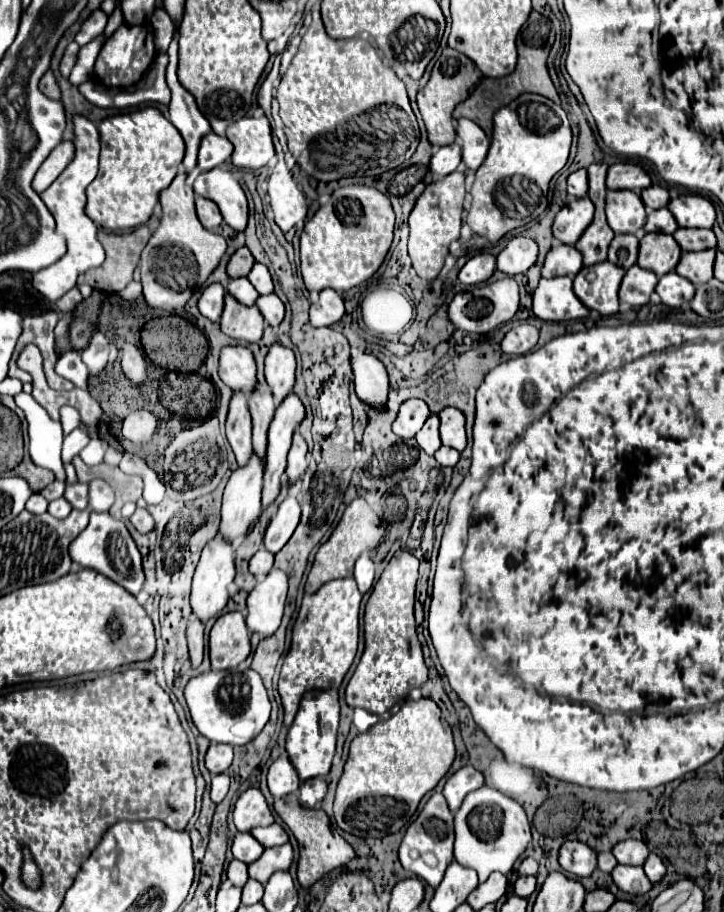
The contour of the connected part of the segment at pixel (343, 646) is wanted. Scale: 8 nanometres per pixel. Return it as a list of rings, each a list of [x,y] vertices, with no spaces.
[[[353,578],[331,580],[323,584],[315,594],[305,594],[299,616],[292,629],[289,654],[285,656],[279,694],[284,710],[284,726],[290,727],[299,710],[299,700],[307,690],[315,688],[339,688],[353,658],[357,654],[359,636],[359,604],[361,592]]]

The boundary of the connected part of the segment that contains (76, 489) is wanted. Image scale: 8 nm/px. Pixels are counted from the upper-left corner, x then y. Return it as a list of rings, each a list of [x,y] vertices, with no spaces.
[[[77,482],[70,485],[66,483],[64,497],[73,508],[85,510],[87,508],[87,484]]]

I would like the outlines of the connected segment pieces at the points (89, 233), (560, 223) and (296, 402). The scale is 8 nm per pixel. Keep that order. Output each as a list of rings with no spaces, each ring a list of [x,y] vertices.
[[[77,116],[75,118],[75,160],[69,164],[69,168],[57,178],[57,182],[53,182],[43,194],[41,200],[45,202],[45,206],[49,208],[49,212],[55,218],[57,230],[61,234],[65,234],[67,240],[67,254],[55,262],[49,268],[39,270],[37,274],[33,274],[33,286],[49,300],[49,302],[57,302],[65,292],[69,292],[77,278],[91,270],[91,268],[99,268],[105,260],[105,252],[103,246],[97,240],[97,226],[93,224],[93,220],[85,214],[85,190],[87,186],[93,182],[93,178],[97,176],[97,168],[99,168],[99,132],[97,126],[93,122],[89,122],[87,118]]]
[[[583,196],[567,202],[553,222],[553,236],[563,244],[575,244],[593,220],[593,202]]]
[[[295,392],[279,404],[275,418],[269,426],[269,446],[267,446],[267,466],[265,466],[265,488],[263,488],[263,508],[273,502],[279,494],[281,476],[287,466],[287,452],[291,446],[293,432],[305,420],[305,406]]]

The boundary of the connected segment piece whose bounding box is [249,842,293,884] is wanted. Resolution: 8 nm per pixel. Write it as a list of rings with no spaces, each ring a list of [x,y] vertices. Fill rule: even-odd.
[[[289,842],[283,846],[273,846],[273,848],[267,848],[257,862],[249,864],[249,876],[265,884],[273,872],[289,870],[291,862],[293,862],[293,848]]]

